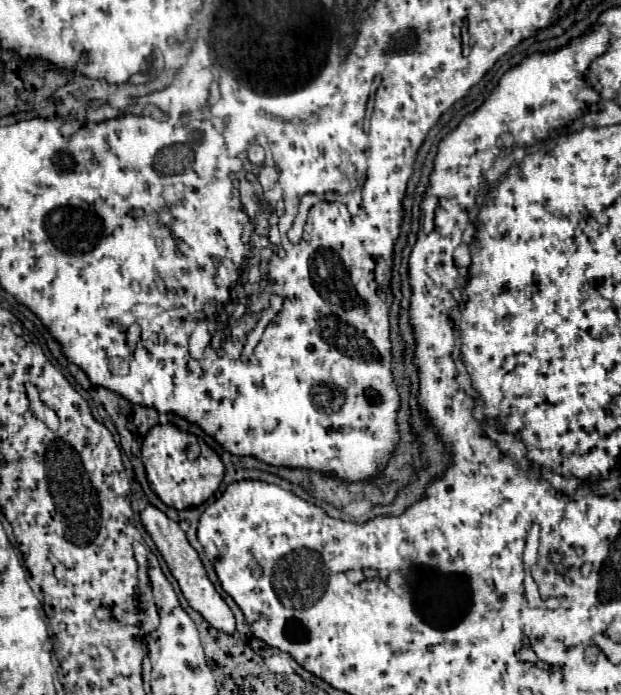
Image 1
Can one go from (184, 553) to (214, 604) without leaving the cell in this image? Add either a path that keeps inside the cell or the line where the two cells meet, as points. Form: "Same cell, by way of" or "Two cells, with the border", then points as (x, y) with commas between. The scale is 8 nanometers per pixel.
Same cell, by way of (185, 587), (208, 602)

